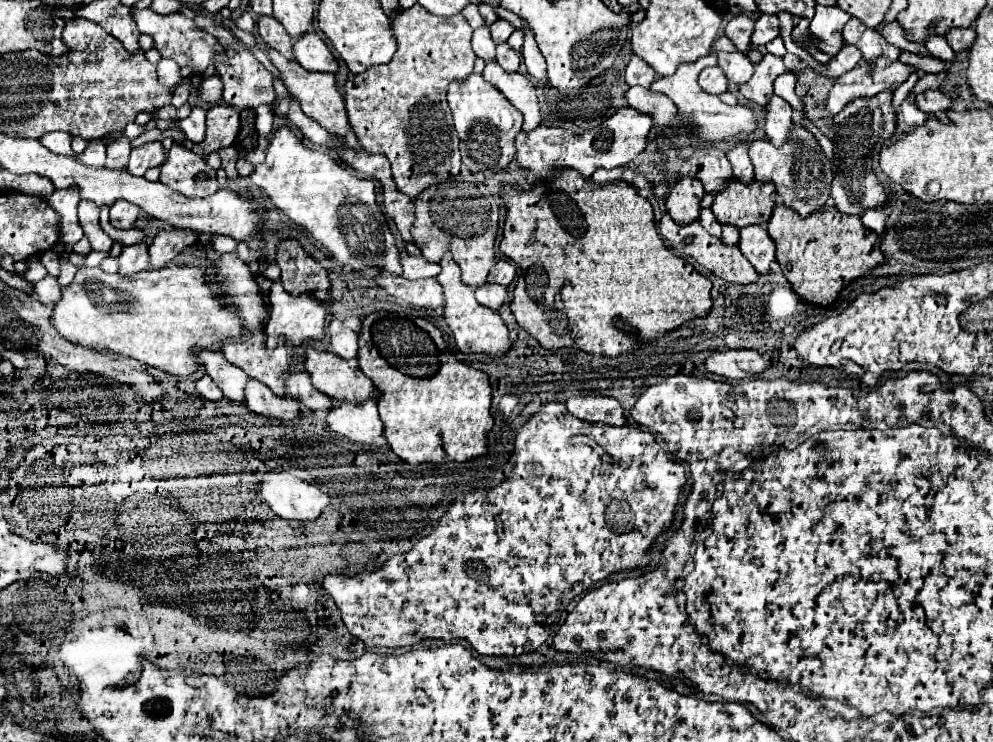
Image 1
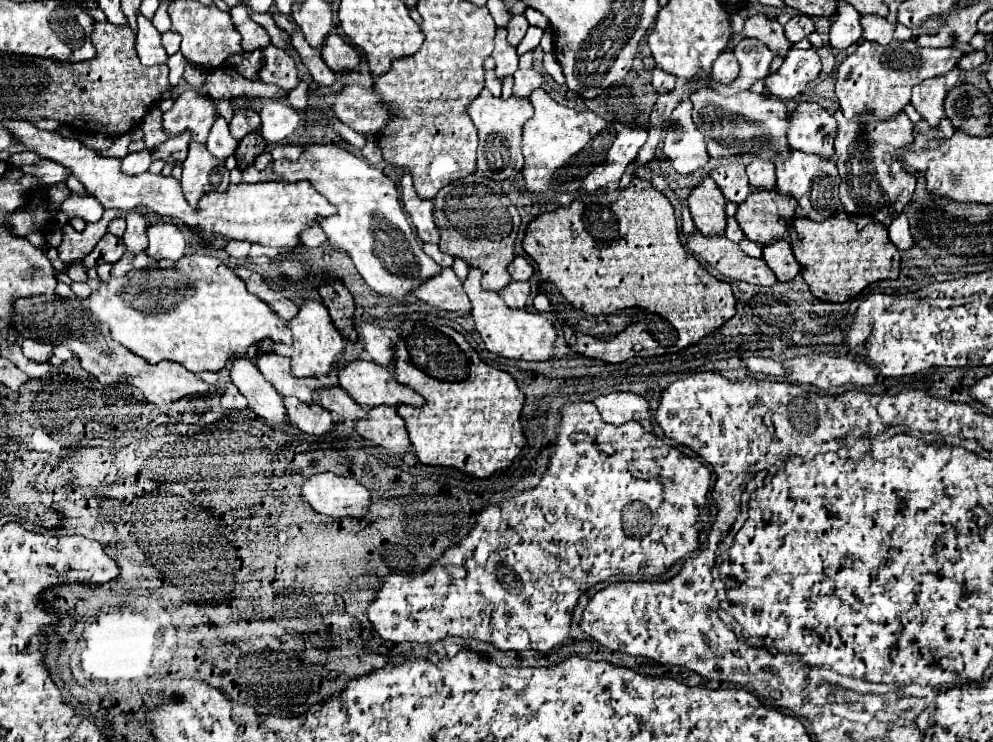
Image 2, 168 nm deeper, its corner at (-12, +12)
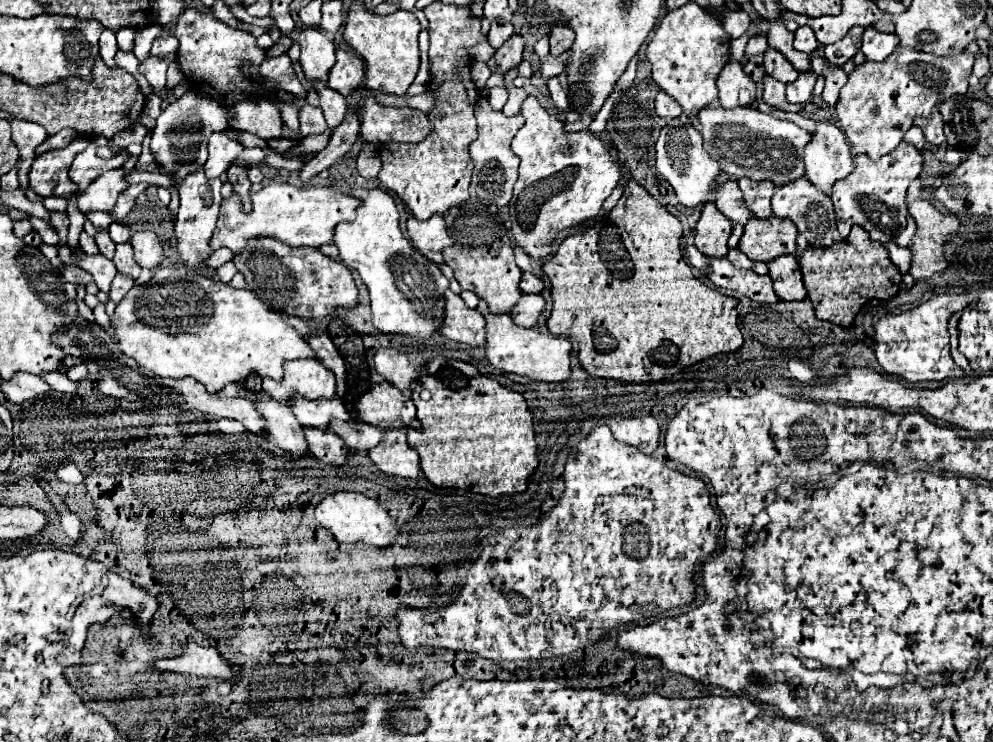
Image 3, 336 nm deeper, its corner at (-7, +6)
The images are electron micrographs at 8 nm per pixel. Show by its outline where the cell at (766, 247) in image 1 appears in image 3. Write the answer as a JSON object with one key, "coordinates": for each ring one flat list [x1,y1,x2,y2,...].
{"coordinates":[[794,254,778,256,768,262,768,274,774,282,774,292,780,300,804,300,806,288,802,284,802,272]]}

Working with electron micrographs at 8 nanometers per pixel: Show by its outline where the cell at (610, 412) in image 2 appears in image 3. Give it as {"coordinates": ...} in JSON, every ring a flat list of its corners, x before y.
{"coordinates":[[628,416,612,420,610,430,616,440,642,448,644,454,652,454,658,446,660,428,652,416]]}

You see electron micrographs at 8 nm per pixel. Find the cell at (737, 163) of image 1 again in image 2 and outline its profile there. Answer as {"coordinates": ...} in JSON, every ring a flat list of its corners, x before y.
{"coordinates":[[755,158,747,166,747,176,749,176,749,186,751,190,773,190,775,188,775,164,765,162,761,158]]}

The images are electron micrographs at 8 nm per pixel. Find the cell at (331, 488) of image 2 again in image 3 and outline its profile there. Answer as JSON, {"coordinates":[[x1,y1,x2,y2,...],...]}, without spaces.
{"coordinates":[[336,492,336,494,324,496,320,504,316,504,314,514,318,524,330,530,338,542,354,544,362,540,374,546,390,546,394,542,394,536,398,534,396,520,388,516,388,512,374,498,368,498,366,494,360,494,360,492]]}

